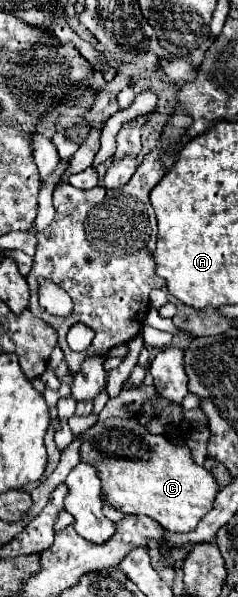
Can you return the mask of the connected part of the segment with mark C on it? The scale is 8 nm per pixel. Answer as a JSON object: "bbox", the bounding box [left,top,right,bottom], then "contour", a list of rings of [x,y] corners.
{"bbox":[82,417,220,533],"contour":[[[132,417],[106,419],[82,435],[82,461],[98,469],[108,503],[124,515],[148,515],[170,533],[188,533],[212,509],[220,491],[216,477],[192,459],[188,445],[174,445],[164,435],[150,435]]]}

